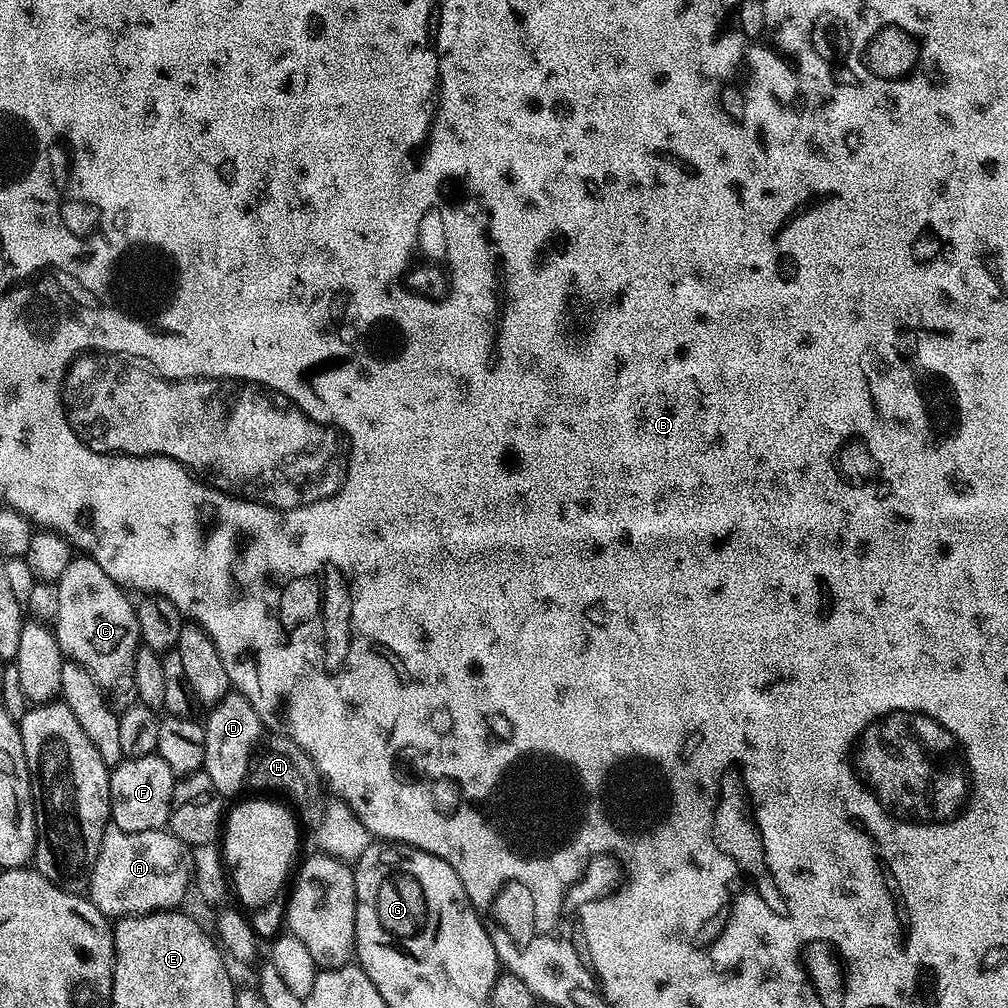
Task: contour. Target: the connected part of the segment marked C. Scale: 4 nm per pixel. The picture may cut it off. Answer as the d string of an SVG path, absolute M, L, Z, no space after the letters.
M83 554L73 555L70 566L66 566L62 578L55 583L58 586L58 614L54 621L54 631L60 651L67 659L90 670L94 682L98 682L113 708L123 710L137 703L134 654L142 647L142 641L138 630L136 604L128 601L129 593L116 584L114 578L110 578L110 574L106 574L106 570L102 570L102 566L98 566L98 562L94 562L91 556Z

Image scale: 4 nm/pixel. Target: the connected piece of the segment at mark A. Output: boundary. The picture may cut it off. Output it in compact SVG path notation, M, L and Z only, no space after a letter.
M109 823L86 892L103 916L145 916L147 912L179 909L184 895L190 892L191 880L192 849L175 834L164 828L127 832Z

